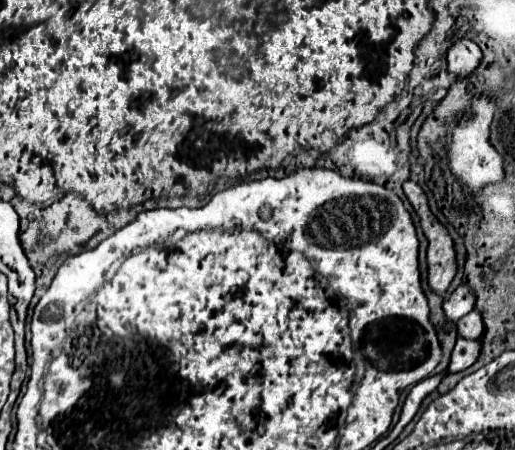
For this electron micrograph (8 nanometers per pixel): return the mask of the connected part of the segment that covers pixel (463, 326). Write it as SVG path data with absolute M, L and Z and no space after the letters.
M472 310L462 320L458 320L458 336L460 338L480 338L484 332L484 324L478 310Z

